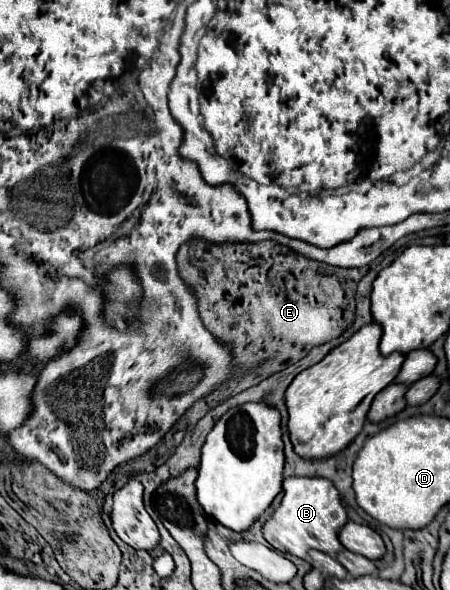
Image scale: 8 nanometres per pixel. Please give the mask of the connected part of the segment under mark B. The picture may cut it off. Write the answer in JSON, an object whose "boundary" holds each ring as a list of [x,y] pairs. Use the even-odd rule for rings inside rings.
{"boundary":[[[285,478],[284,500],[272,518],[264,524],[264,538],[280,552],[304,558],[310,548],[322,550],[336,556],[344,550],[338,540],[338,530],[346,524],[348,516],[341,496],[330,480],[326,478]],[[334,546],[334,548],[328,548]]]}

